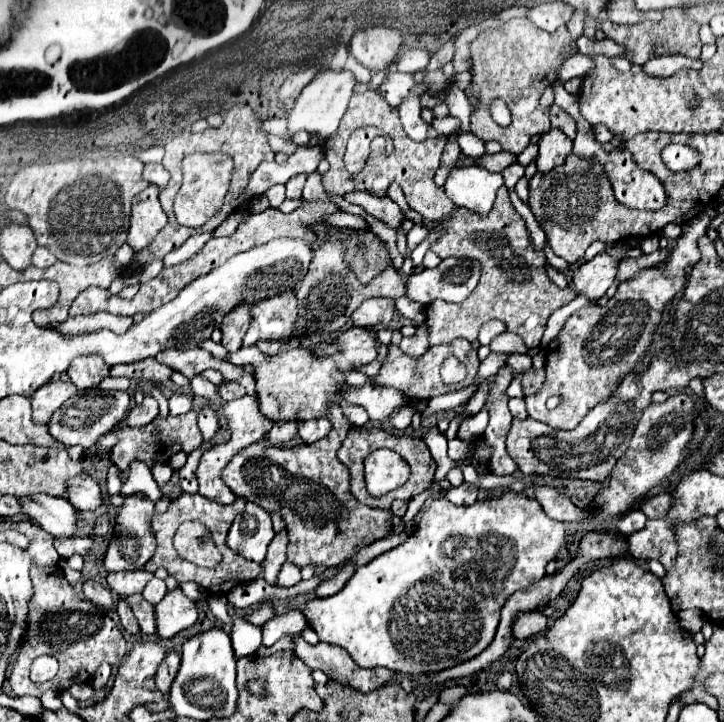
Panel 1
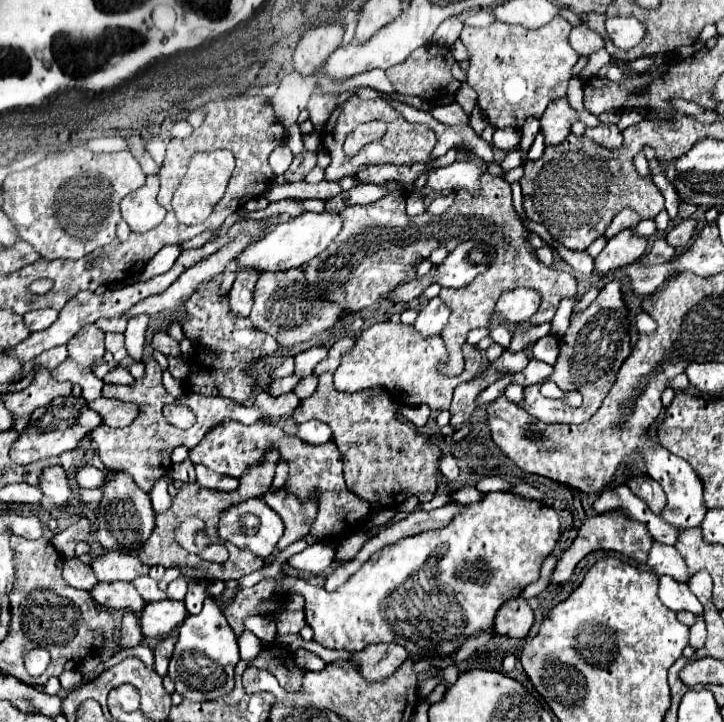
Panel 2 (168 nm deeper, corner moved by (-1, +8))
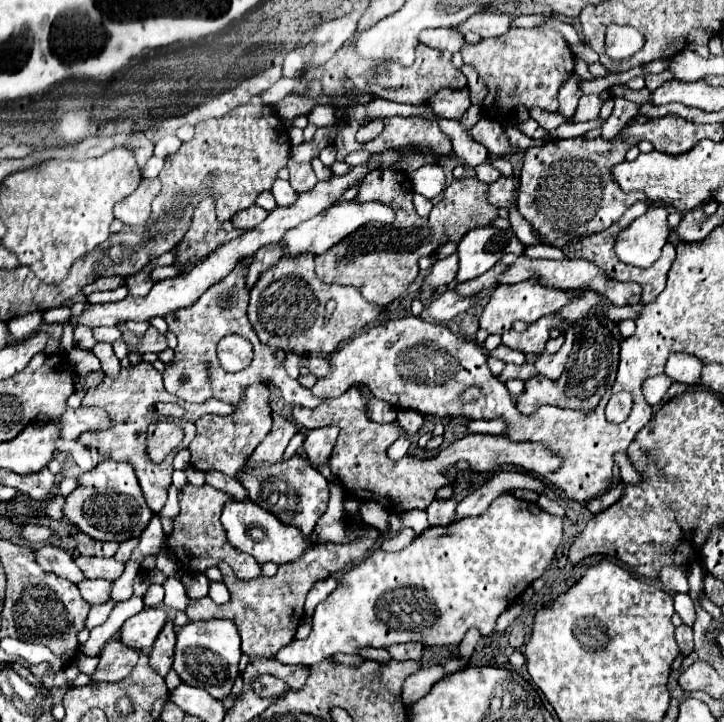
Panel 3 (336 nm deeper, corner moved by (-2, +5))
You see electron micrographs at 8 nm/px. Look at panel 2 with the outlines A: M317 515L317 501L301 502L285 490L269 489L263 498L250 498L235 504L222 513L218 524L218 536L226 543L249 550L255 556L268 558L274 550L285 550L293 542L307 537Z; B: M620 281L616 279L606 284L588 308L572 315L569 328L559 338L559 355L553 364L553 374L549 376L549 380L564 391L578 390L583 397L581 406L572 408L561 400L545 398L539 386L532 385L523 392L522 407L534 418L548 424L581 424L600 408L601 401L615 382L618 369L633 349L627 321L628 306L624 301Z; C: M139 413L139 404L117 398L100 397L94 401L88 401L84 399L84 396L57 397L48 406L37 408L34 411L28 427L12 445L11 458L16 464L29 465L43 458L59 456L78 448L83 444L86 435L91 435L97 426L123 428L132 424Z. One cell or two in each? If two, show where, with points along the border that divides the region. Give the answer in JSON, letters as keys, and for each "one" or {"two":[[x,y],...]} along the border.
{"A":{"two":[[263,498],[278,515],[283,524],[282,534],[275,544],[276,548]]},"B":"one","C":{"two":[[89,401],[87,404],[99,414],[103,424]]}}

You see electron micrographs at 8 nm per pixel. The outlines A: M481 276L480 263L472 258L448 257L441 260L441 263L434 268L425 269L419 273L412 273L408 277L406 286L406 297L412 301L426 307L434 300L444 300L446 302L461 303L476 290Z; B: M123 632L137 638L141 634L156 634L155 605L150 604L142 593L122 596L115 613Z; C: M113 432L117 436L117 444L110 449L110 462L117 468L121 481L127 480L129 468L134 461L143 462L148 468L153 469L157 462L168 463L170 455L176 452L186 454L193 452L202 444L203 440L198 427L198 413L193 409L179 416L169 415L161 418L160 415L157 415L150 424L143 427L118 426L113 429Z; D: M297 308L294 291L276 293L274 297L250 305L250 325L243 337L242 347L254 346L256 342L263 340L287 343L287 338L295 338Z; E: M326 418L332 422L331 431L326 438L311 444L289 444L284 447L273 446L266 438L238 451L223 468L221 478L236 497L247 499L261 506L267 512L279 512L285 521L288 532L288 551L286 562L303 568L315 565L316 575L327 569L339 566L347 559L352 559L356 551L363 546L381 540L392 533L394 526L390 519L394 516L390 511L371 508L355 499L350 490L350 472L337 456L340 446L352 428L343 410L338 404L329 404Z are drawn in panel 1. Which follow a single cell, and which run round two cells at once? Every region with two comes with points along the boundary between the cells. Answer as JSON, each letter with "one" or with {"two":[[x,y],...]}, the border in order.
{"A":"one","B":{"two":[[121,599],[130,608],[138,623],[140,632]]},"C":"one","D":"one","E":"one"}

